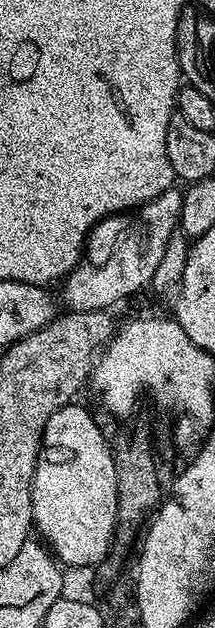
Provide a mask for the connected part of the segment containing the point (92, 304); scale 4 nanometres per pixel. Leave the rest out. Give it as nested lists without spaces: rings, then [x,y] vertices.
[[[172,188],[161,192],[161,196],[157,196],[153,200],[149,200],[134,215],[133,221],[130,223],[130,229],[120,238],[116,246],[113,256],[103,266],[95,266],[91,262],[84,261],[78,266],[71,269],[71,273],[62,281],[63,298],[61,294],[61,302],[63,302],[68,311],[72,310],[106,310],[110,311],[111,306],[115,306],[118,302],[123,302],[126,298],[131,298],[134,294],[139,294],[144,289],[150,287],[153,280],[153,272],[157,272],[159,262],[163,258],[165,247],[169,245],[169,236],[173,236],[173,232],[179,225],[179,217],[181,216],[181,204],[183,203],[183,190]]]

